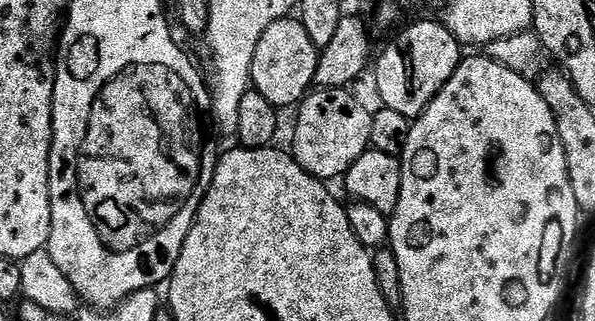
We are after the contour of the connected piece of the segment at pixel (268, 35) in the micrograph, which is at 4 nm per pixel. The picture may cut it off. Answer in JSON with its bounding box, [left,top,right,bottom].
[252,19,319,107]

